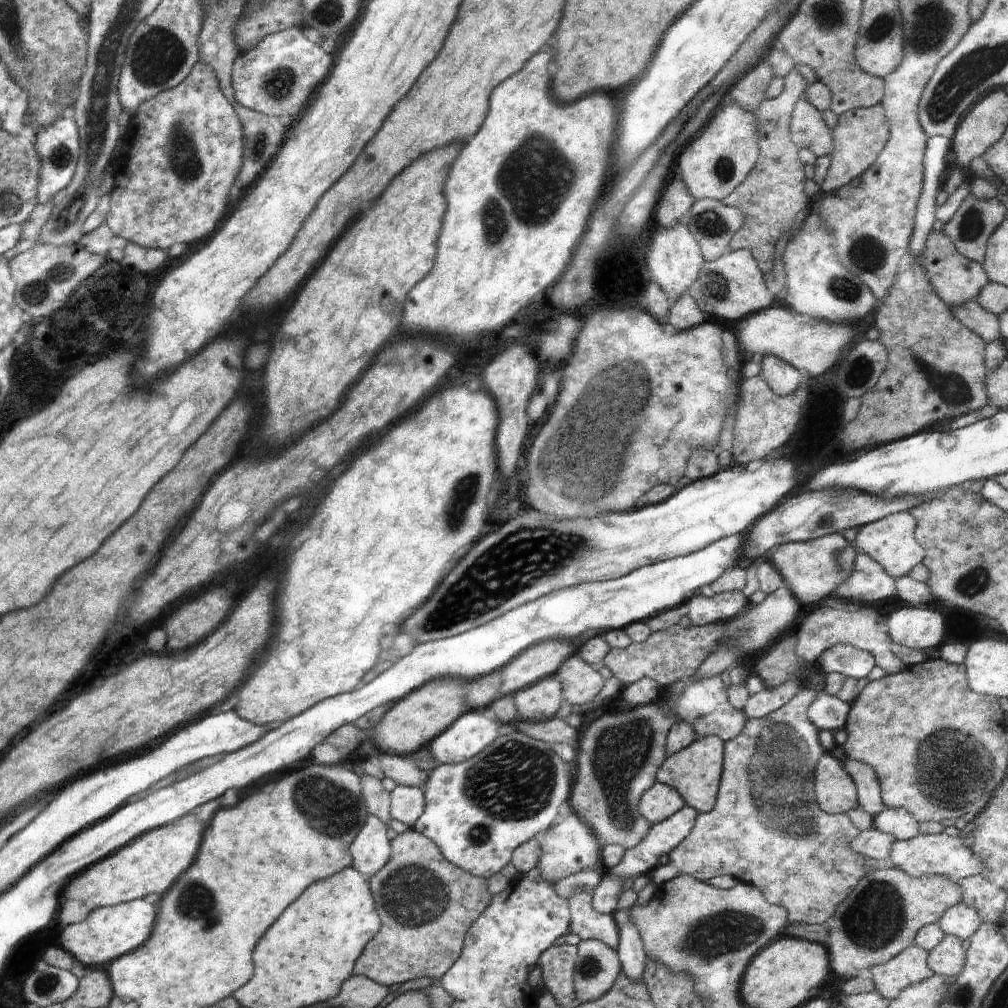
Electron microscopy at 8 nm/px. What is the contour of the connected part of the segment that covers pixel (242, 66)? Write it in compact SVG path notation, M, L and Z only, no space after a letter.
M299 27L272 32L267 38L262 38L252 50L238 53L233 74L235 98L242 106L266 114L298 114L310 100L310 94L324 82L330 66L332 56L308 40Z

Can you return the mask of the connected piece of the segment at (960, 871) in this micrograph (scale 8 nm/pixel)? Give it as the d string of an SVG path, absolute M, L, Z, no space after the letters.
M944 832L933 835L920 833L905 841L894 841L890 849L890 860L896 867L914 877L942 876L944 874L955 883L969 876L978 876L984 870L982 860L964 845L963 838L950 836Z

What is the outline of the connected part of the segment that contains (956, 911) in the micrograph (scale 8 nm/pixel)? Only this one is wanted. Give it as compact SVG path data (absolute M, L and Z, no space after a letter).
M958 902L956 906L945 911L942 919L936 923L945 935L954 935L961 940L970 939L983 924L978 912L970 906L966 906L964 902Z

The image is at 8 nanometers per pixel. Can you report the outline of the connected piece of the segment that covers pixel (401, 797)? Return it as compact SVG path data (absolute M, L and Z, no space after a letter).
M396 785L390 792L391 818L413 828L414 823L425 810L425 798L422 789L415 786Z

